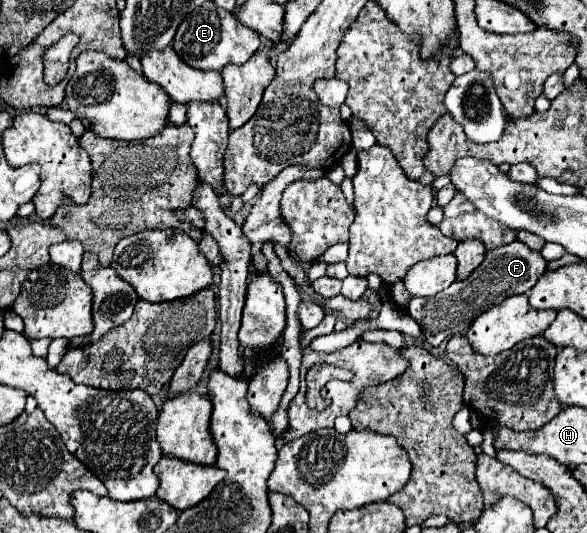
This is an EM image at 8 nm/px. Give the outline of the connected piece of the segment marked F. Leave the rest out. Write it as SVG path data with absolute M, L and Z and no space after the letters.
M511 242L511 244L495 248L493 252L487 252L485 260L477 266L477 270L467 280L453 282L449 288L429 298L413 296L407 300L405 310L421 326L427 344L435 348L445 338L451 338L455 332L463 332L461 324L457 322L473 322L479 314L483 314L487 308L495 304L501 304L507 296L529 292L537 284L541 274L545 272L545 266L547 262L543 260L539 252L531 252L521 242Z

